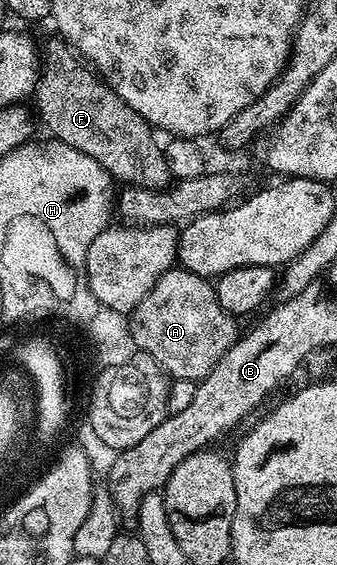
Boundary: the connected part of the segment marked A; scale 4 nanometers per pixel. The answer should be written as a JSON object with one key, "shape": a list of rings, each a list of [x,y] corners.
{"shape":[[[180,268],[163,272],[155,288],[131,311],[134,347],[142,354],[150,354],[174,379],[204,380],[237,341],[237,322],[219,304],[217,287],[210,279]]]}

